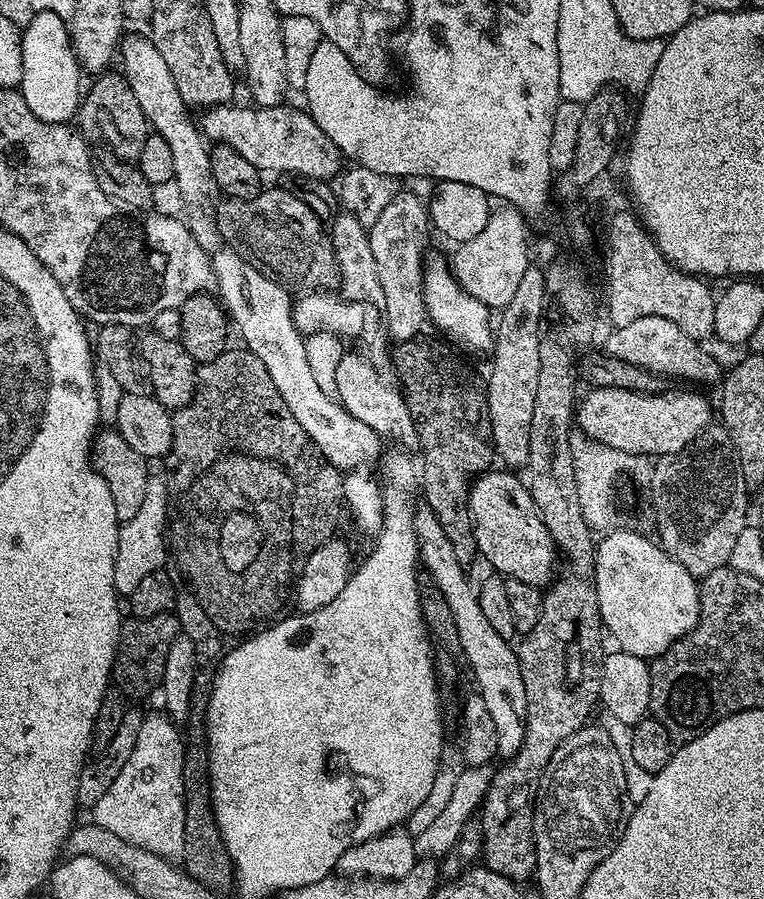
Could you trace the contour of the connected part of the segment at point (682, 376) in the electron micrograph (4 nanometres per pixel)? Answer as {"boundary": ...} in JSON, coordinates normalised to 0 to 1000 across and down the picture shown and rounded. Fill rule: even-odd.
{"boundary":[[[860,352],[830,354],[830,358],[825,358],[825,363],[802,364],[800,368],[801,370],[792,376],[791,387],[788,387],[789,395],[800,399],[825,403],[825,407],[840,407],[840,412],[857,414],[861,418],[870,420],[881,418],[885,423],[907,423],[911,427],[935,426],[933,428],[936,428],[944,422],[945,409],[941,409],[932,402],[931,394],[920,387],[923,384],[899,374],[889,363],[872,354],[861,354]]]}

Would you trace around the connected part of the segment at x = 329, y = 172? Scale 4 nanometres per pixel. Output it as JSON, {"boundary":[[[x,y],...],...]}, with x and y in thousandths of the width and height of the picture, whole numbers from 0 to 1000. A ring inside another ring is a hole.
{"boundary":[[[302,115],[285,116],[281,120],[271,121],[263,128],[267,130],[260,130],[259,141],[279,161],[306,166],[342,194],[384,191],[387,196],[427,201],[446,195],[448,171],[437,162],[437,158],[432,158],[432,154],[421,149],[416,136],[411,136],[411,131],[397,119],[304,119]]]}

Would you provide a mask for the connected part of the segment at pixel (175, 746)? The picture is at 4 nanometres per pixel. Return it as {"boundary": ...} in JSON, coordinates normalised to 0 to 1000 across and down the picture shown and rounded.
{"boundary":[[[190,795],[178,814],[175,834],[165,843],[165,852],[149,865],[144,879],[119,900],[118,908],[124,917],[165,932],[186,945],[219,954],[230,954],[241,947],[241,875],[238,874],[238,848],[242,824],[230,812],[232,806],[219,795]]]}

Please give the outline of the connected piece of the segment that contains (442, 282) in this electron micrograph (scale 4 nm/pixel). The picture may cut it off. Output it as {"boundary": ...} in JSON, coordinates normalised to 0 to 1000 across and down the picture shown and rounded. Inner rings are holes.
{"boundary":[[[571,285],[555,295],[555,335],[564,364],[571,364],[582,379],[590,380],[598,388],[609,387],[613,392],[637,393],[647,382],[647,356],[641,345],[626,331],[610,325],[589,301],[585,288]]]}

